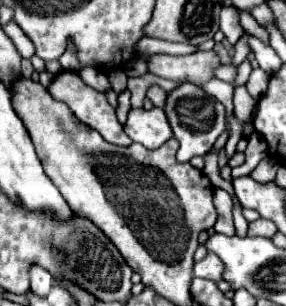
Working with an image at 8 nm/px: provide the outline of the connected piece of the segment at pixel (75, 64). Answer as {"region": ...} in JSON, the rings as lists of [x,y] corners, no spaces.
{"region":[[[72,45],[68,46],[68,49],[62,54],[62,57],[58,59],[62,69],[70,69],[70,71],[78,71],[80,68],[78,58],[76,57],[76,50]]]}

